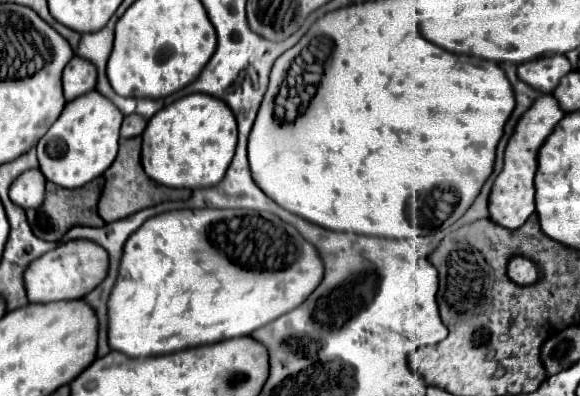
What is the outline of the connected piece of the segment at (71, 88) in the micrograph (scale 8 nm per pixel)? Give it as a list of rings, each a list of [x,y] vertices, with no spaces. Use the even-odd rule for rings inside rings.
[[[73,56],[71,62],[63,70],[63,92],[65,100],[71,102],[77,96],[83,96],[91,90],[95,90],[97,82],[97,72],[95,66],[79,56]]]

